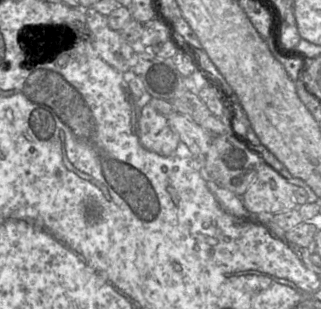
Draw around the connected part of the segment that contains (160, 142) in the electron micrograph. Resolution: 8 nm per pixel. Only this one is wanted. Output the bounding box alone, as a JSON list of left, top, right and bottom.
[138,103,180,156]

